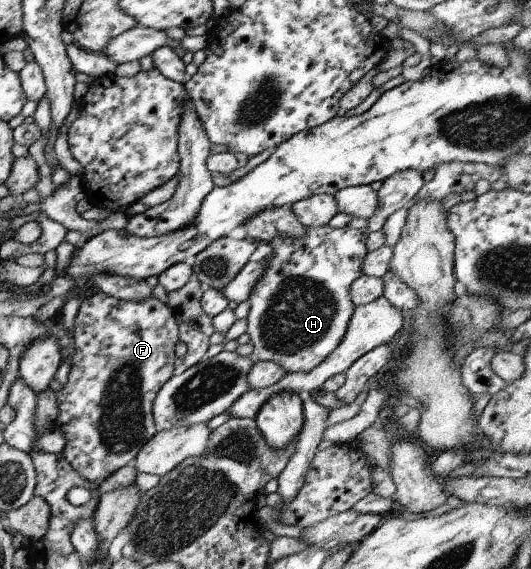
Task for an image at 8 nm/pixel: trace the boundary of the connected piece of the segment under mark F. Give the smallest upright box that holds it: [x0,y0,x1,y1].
[54,291,179,489]

